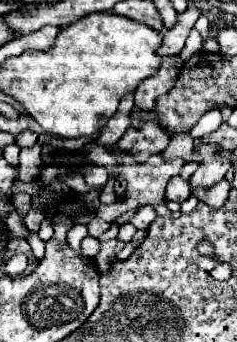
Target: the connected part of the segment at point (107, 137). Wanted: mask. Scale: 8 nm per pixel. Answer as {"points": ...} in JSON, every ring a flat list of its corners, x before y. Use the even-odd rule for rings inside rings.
{"points":[[128,92,120,100,118,112,102,128,100,138,96,140,96,144,100,144,100,146,112,146,112,144,116,144,124,136,124,132,130,128,130,110,132,110,132,106,134,106,134,94]]}

